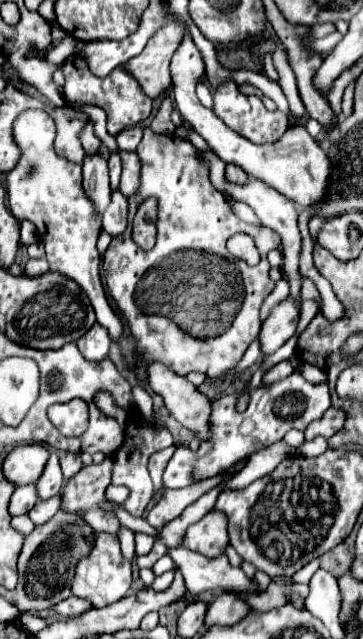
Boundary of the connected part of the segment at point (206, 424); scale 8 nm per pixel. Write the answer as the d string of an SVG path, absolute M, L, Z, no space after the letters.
M154 363L148 367L148 381L152 391L162 395L166 409L172 413L172 417L188 431L192 431L196 439L204 443L212 437L212 401L204 393L200 393L190 381L186 381L186 377L174 375L162 363Z

